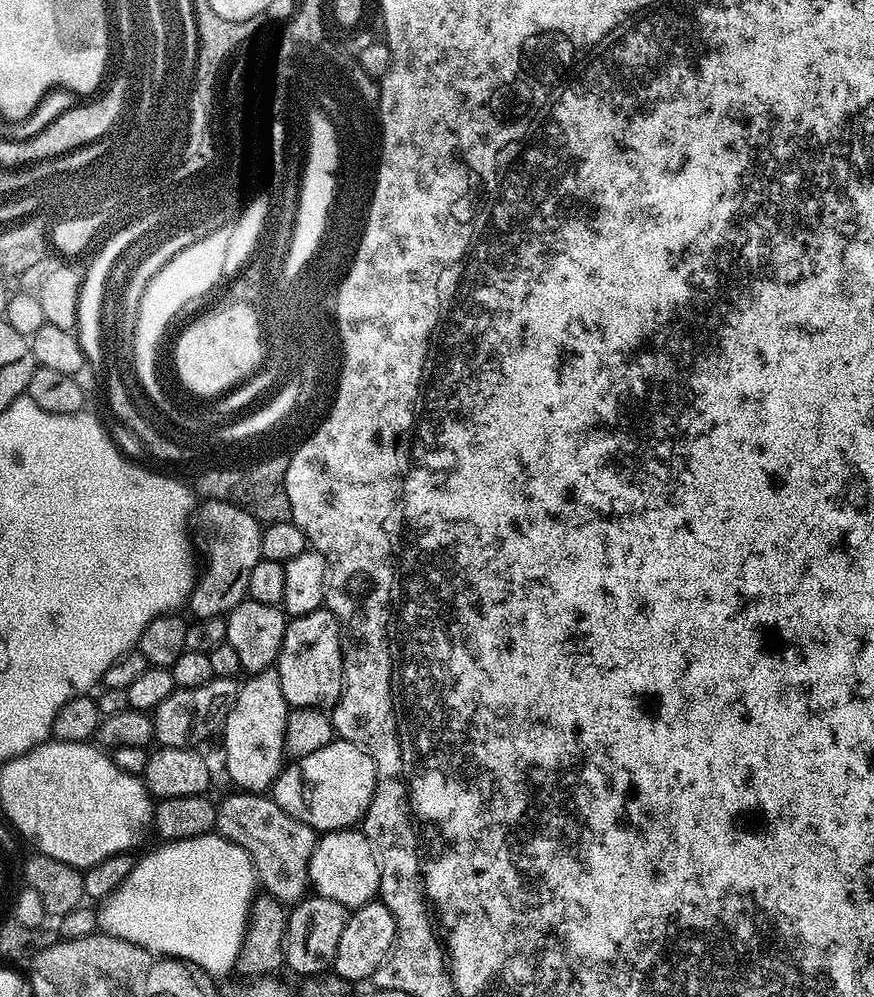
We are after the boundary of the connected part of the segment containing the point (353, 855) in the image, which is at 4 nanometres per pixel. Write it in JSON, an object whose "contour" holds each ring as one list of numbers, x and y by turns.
{"contour":[[341,830,325,832,317,839,314,854,310,858,308,867,308,882,314,889,315,895,325,896,334,902,342,902,349,910,361,908,364,904,377,899,380,890,380,862,376,859,376,849,364,837,360,830]]}

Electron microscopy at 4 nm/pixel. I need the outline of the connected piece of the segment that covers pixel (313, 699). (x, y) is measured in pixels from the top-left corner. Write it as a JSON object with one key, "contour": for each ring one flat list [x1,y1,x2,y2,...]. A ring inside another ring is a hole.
{"contour":[[321,606,310,614,294,616,282,638,280,657,274,665,280,675,282,694,292,708,322,708,331,710,344,689,344,649,342,629,333,612]]}

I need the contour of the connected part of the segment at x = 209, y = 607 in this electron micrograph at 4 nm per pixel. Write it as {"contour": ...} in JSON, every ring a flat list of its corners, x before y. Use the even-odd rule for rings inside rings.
{"contour":[[203,500,193,507,190,513,190,540,199,559,200,556,204,559,204,569,201,572,199,569,187,603,187,607,192,608,193,617,224,616,247,597,250,570,254,570,262,559,262,524,252,512,248,512,251,511,247,507,216,500]]}

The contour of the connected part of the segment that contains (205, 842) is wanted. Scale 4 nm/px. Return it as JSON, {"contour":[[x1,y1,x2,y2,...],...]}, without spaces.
{"contour":[[209,834,207,836,199,836,198,838,186,838,185,840,169,840,159,845,153,852,145,854,141,860,137,859,133,863,130,874,126,878,126,882,122,882,122,886,112,893,107,900,103,901,100,912,100,924,105,933,110,936,117,936,131,944,137,944,139,948,144,948,147,952,155,953,161,957,175,957,177,960,187,961,189,964,197,964,198,967,209,973,213,978,224,976,230,973,236,967,236,959,240,954,240,947,243,946,245,936,248,933,249,917,252,914,252,906,257,899,258,893,258,877,256,867,250,858,250,854,242,846,238,846,234,842,230,842,225,836,219,834]]}

